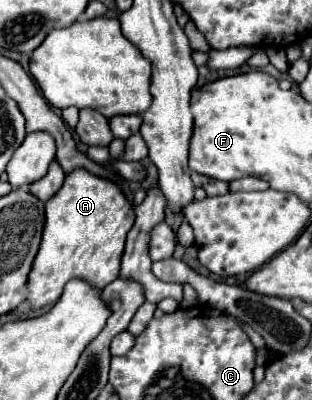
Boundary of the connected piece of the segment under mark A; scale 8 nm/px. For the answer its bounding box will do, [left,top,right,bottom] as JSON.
[27,168,135,310]

